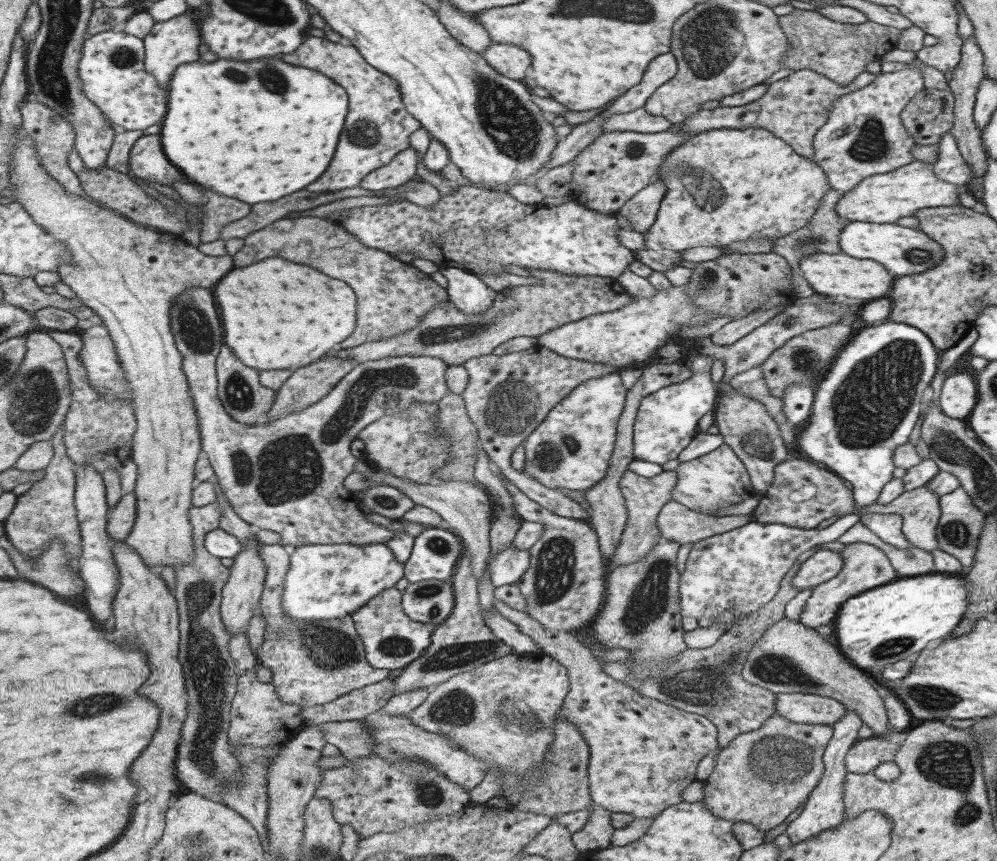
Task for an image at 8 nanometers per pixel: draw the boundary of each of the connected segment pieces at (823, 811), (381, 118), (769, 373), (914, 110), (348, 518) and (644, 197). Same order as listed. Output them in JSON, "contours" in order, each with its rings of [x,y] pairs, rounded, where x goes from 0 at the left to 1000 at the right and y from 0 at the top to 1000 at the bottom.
{"contours":[[[[850,823],[845,833],[842,833],[836,843],[834,843],[835,855],[827,865],[824,876],[824,886],[826,887],[825,898],[821,907],[807,929],[806,936],[800,948],[791,955],[787,966],[792,976],[792,980],[799,980],[819,971],[825,964],[836,964],[842,959],[849,950],[849,943],[846,934],[846,912],[848,912],[848,892],[846,879],[848,875],[856,866],[860,858],[860,849],[866,842],[862,830],[854,823]]],[[[308,42],[300,58],[294,63],[286,63],[282,72],[306,77],[310,81],[326,86],[328,91],[334,91],[334,95],[338,95],[350,114],[346,146],[340,158],[334,186],[330,188],[326,202],[322,202],[318,211],[308,216],[310,223],[336,223],[359,217],[367,202],[390,190],[396,179],[407,174],[411,170],[410,156],[422,149],[422,143],[406,128],[400,100],[390,88],[368,74],[358,56],[345,48],[332,51],[326,44]]],[[[840,374],[840,376],[815,381],[791,393],[761,423],[763,439],[767,443],[769,455],[781,463],[785,460],[785,453],[795,444],[807,444],[807,448],[817,451],[838,416],[838,411],[854,391],[854,387],[854,380],[851,376]]],[[[926,103],[904,128],[904,145],[919,168],[940,168],[955,148],[956,122],[957,114],[951,103]]],[[[202,332],[194,333],[174,348],[170,360],[170,381],[174,387],[176,405],[182,410],[182,429],[188,440],[189,454],[199,483],[202,526],[208,531],[213,541],[214,556],[235,592],[235,597],[254,613],[276,619],[280,623],[280,632],[289,639],[297,634],[318,631],[356,633],[386,631],[402,618],[416,625],[422,618],[428,617],[429,612],[424,609],[403,604],[383,607],[373,603],[369,597],[363,597],[361,583],[354,573],[345,568],[343,560],[348,551],[354,548],[359,534],[350,524],[350,516],[364,496],[386,481],[400,480],[402,475],[408,475],[414,466],[441,467],[442,461],[449,455],[446,446],[446,429],[448,429],[446,420],[426,412],[402,412],[364,419],[353,426],[322,465],[312,472],[268,491],[261,489],[256,492],[242,492],[236,490],[224,476],[218,462],[216,418],[222,402],[222,381],[216,362],[215,345],[212,337],[202,336]]],[[[659,207],[625,235],[616,249],[629,252],[634,260],[631,266],[645,272],[655,260],[665,225],[667,225],[667,215]]]]}

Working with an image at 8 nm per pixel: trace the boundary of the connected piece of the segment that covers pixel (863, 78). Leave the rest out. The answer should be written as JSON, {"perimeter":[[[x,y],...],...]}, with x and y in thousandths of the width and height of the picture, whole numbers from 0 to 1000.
{"perimeter":[[[799,81],[788,91],[783,91],[783,93],[772,98],[763,114],[759,114],[759,116],[755,116],[751,121],[739,124],[720,123],[715,127],[703,127],[701,130],[687,137],[685,144],[675,144],[670,151],[699,156],[713,150],[745,151],[763,149],[782,160],[803,184],[815,187],[815,156],[817,156],[817,151],[827,144],[836,117],[847,109],[867,102],[870,98],[876,95],[880,88],[881,86],[865,82],[853,98],[841,100],[827,88],[813,81]]]}

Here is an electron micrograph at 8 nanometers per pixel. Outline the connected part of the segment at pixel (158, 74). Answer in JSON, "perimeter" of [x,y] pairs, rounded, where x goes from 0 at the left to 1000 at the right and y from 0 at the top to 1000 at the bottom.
{"perimeter":[[[182,16],[166,26],[155,24],[151,36],[142,45],[145,85],[149,86],[159,101],[164,102],[168,95],[171,95],[178,77],[199,70],[198,56],[201,51],[198,24],[190,21],[188,16]]]}

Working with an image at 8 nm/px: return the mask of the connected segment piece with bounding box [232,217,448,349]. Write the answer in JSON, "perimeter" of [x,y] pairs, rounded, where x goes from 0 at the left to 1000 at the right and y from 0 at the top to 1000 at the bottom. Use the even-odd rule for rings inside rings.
{"perimeter":[[[302,252],[294,256],[276,256],[260,267],[252,268],[245,276],[244,286],[233,297],[238,309],[250,309],[270,297],[282,297],[286,302],[308,307],[326,321],[338,323],[352,332],[359,355],[356,358],[356,381],[342,397],[342,405],[360,402],[365,397],[392,391],[398,387],[410,384],[420,377],[422,368],[434,360],[434,354],[448,347],[447,337],[439,332],[429,318],[420,315],[412,307],[400,303],[380,289],[368,287],[354,275],[340,258],[319,252]],[[320,295],[330,295],[324,300],[340,302],[340,309],[314,309],[314,300]]]}

